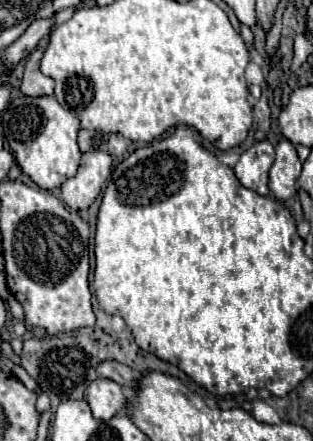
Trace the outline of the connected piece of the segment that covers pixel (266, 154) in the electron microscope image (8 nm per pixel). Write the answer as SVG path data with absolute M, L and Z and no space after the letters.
M257 141L253 147L249 147L241 155L241 159L233 167L233 171L245 187L257 191L259 195L269 195L267 175L273 165L273 159L275 159L273 145L269 141Z

